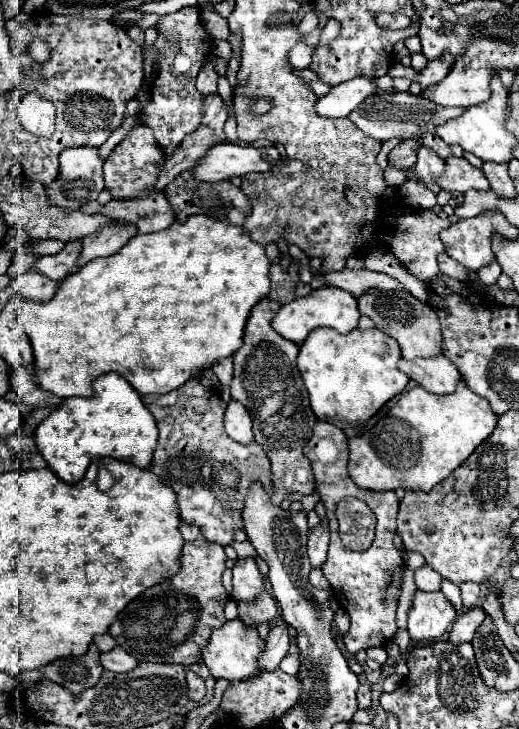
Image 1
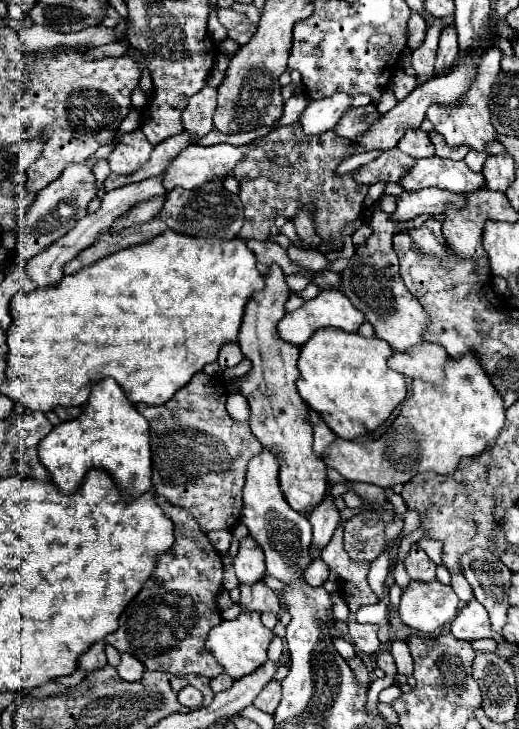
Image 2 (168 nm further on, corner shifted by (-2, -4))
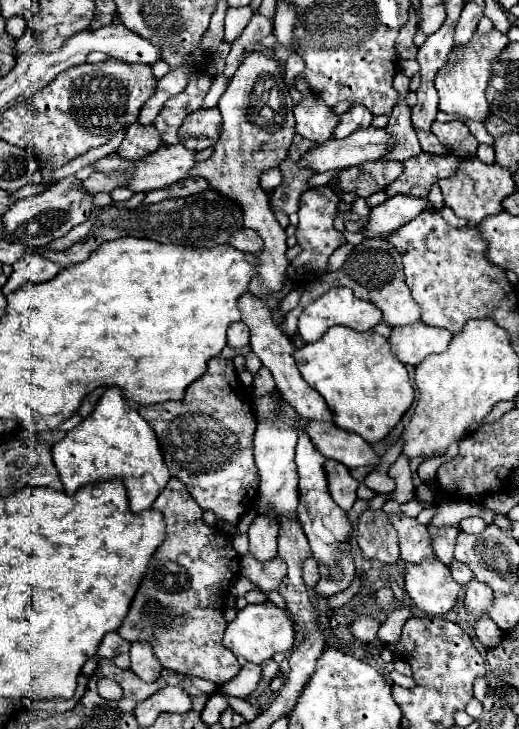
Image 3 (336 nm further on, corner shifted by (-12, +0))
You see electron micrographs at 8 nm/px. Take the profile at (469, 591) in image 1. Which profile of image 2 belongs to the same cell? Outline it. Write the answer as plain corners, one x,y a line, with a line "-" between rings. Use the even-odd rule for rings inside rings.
452,577
452,589
456,591
456,595
460,597
462,603
468,603
474,597
472,587
470,587
470,583
464,577

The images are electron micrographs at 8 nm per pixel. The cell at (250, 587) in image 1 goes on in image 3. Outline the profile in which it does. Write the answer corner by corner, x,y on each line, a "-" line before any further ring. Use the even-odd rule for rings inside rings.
258,515
248,529
250,553
258,561
268,561
276,557
276,537
278,537
278,521
274,521
274,517
270,515

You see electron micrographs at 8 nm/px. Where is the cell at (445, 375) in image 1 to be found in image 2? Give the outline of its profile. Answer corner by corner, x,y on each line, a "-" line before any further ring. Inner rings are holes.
424,341
418,345
418,349
408,349
406,353
394,351
394,355
388,359
388,365
390,369
402,373
406,379
422,379
426,383
440,385
444,381
446,361
446,349

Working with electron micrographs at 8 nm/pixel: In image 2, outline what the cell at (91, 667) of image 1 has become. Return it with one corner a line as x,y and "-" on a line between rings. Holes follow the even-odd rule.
98,641
96,645
92,645
92,649
88,649
88,653
82,655
82,665
80,665
80,669
82,669
84,673
92,673
92,671
102,669
102,667
106,665
104,645
106,645
106,641

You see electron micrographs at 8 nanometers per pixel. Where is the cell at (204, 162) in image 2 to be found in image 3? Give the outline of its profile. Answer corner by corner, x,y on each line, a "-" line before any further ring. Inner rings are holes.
176,143
176,145
160,145
160,149
156,149
156,153
150,153
148,157
142,157
140,161
124,161
118,153
112,153
108,157
102,157
94,163
96,171
108,171
108,173
128,173
128,185
132,191
154,191
154,189
162,189
166,185
172,185
176,181
182,181
188,175
188,171
196,165
194,159
196,151
188,151
184,149
184,145

